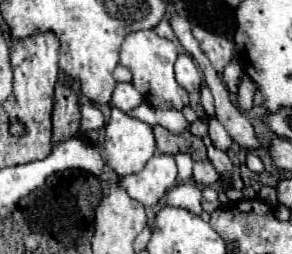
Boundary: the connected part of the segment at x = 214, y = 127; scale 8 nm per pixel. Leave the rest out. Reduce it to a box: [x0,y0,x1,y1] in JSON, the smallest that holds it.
[208,119,232,151]

